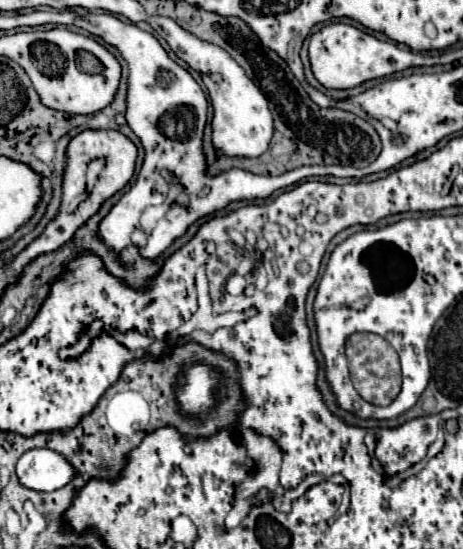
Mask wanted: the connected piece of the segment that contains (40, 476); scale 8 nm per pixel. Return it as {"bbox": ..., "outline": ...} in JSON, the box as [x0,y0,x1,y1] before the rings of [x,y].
{"bbox":[16,449,78,491],"outline":[[[30,449],[18,459],[16,475],[28,489],[56,491],[68,485],[78,471],[64,455],[52,449]]]}

